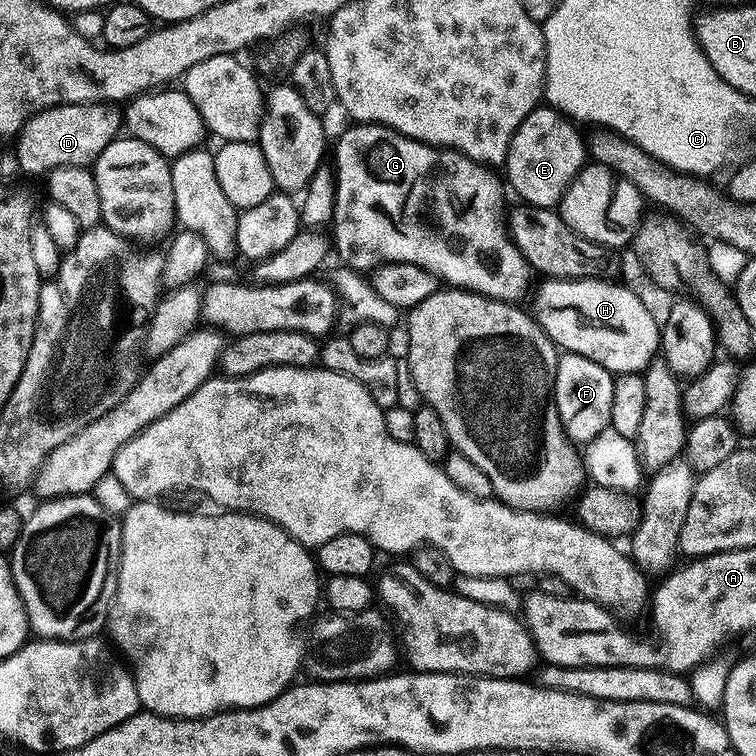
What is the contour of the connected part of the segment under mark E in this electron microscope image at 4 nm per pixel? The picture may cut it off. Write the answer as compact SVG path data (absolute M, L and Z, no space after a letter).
M551 106L535 108L531 114L521 122L518 130L512 135L512 141L508 147L508 180L512 183L514 191L520 195L519 199L525 204L533 204L536 208L555 209L560 199L566 194L570 182L580 172L586 163L586 140L580 137L580 132L569 117L562 112L557 112Z

